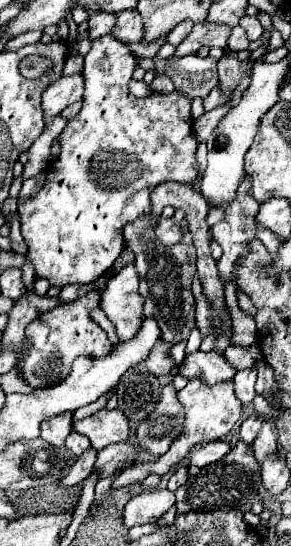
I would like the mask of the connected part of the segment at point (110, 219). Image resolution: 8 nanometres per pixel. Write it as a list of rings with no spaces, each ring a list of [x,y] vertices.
[[[112,36],[92,42],[90,52],[84,58],[84,106],[66,122],[60,134],[60,156],[48,166],[50,174],[46,184],[34,198],[18,198],[18,218],[22,236],[28,244],[28,256],[34,262],[36,276],[46,278],[52,286],[88,284],[108,272],[114,260],[124,248],[122,226],[136,220],[150,210],[150,192],[164,180],[192,184],[198,176],[196,150],[198,140],[190,124],[190,98],[172,94],[150,94],[148,98],[136,98],[128,90],[136,58],[126,44]]]

